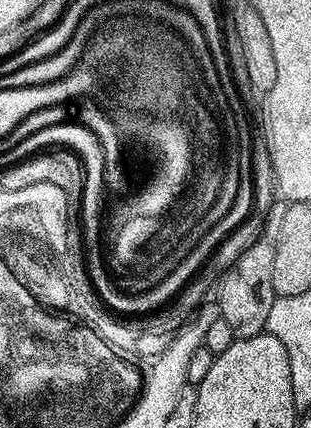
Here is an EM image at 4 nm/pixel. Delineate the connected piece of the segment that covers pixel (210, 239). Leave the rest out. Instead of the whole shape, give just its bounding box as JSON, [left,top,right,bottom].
[88,154,255,316]

